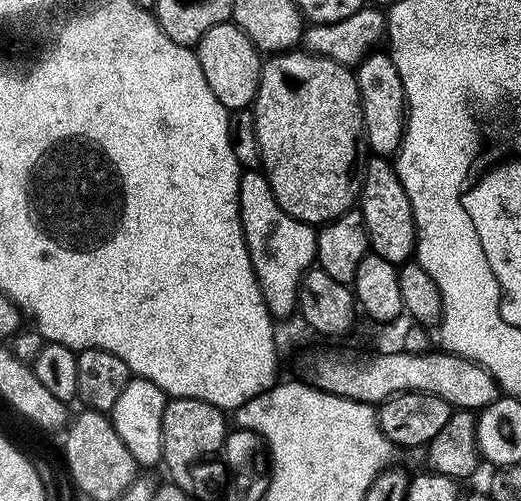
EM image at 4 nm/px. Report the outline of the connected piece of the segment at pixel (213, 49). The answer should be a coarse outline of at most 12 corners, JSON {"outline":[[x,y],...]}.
{"outline":[[235,22],[195,44],[210,93],[229,112],[253,106],[261,52]]}

